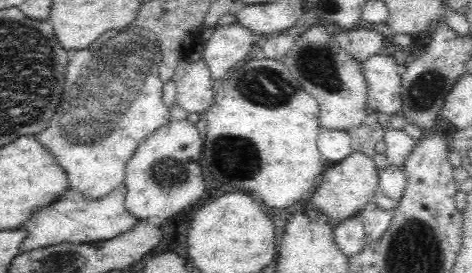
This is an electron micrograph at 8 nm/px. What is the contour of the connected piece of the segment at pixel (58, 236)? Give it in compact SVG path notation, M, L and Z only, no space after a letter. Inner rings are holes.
M123 185L100 199L89 199L81 191L68 189L57 201L35 212L33 217L22 225L29 235L20 245L21 253L60 242L77 244L110 241L114 237L133 231L142 220L128 212L125 205L126 197L127 188Z

